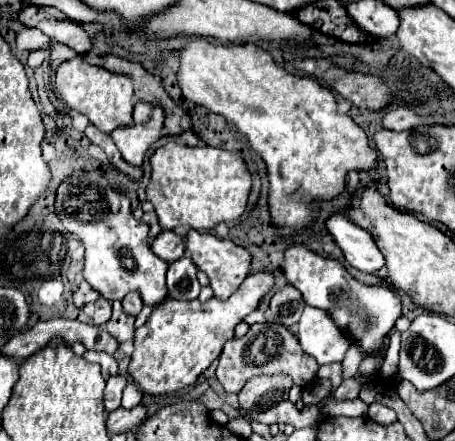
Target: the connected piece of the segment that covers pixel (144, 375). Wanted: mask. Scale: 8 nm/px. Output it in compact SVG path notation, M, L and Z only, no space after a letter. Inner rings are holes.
M260 271L250 273L228 301L218 301L214 297L206 303L200 303L198 299L168 299L160 307L154 307L150 319L134 333L134 353L128 365L130 381L136 383L144 395L166 395L196 383L196 379L220 355L224 343L232 339L234 327L258 307L258 301L272 285L272 273Z

